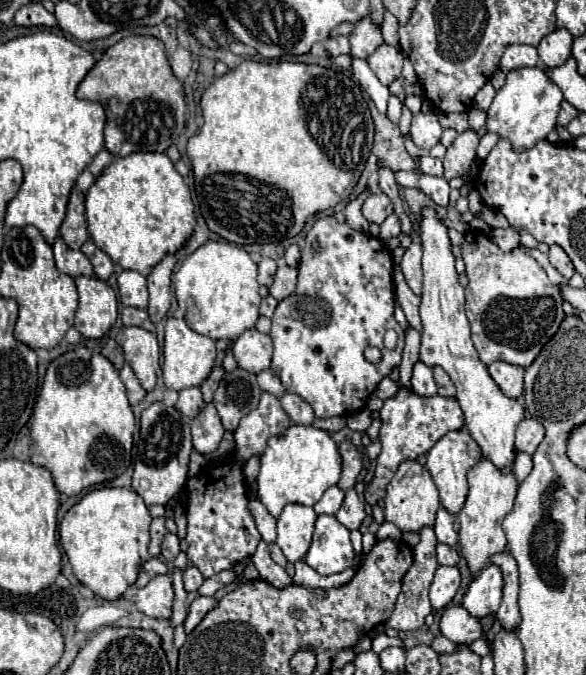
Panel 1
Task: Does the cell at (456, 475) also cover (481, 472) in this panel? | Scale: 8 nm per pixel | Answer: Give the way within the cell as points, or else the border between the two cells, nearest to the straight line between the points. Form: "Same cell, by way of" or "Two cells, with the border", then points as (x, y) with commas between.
Two cells, with the border (456, 516), (460, 512), (460, 509), (462, 509), (462, 507), (464, 506), (464, 503), (466, 502), (466, 497), (468, 496), (468, 471), (483, 456)

